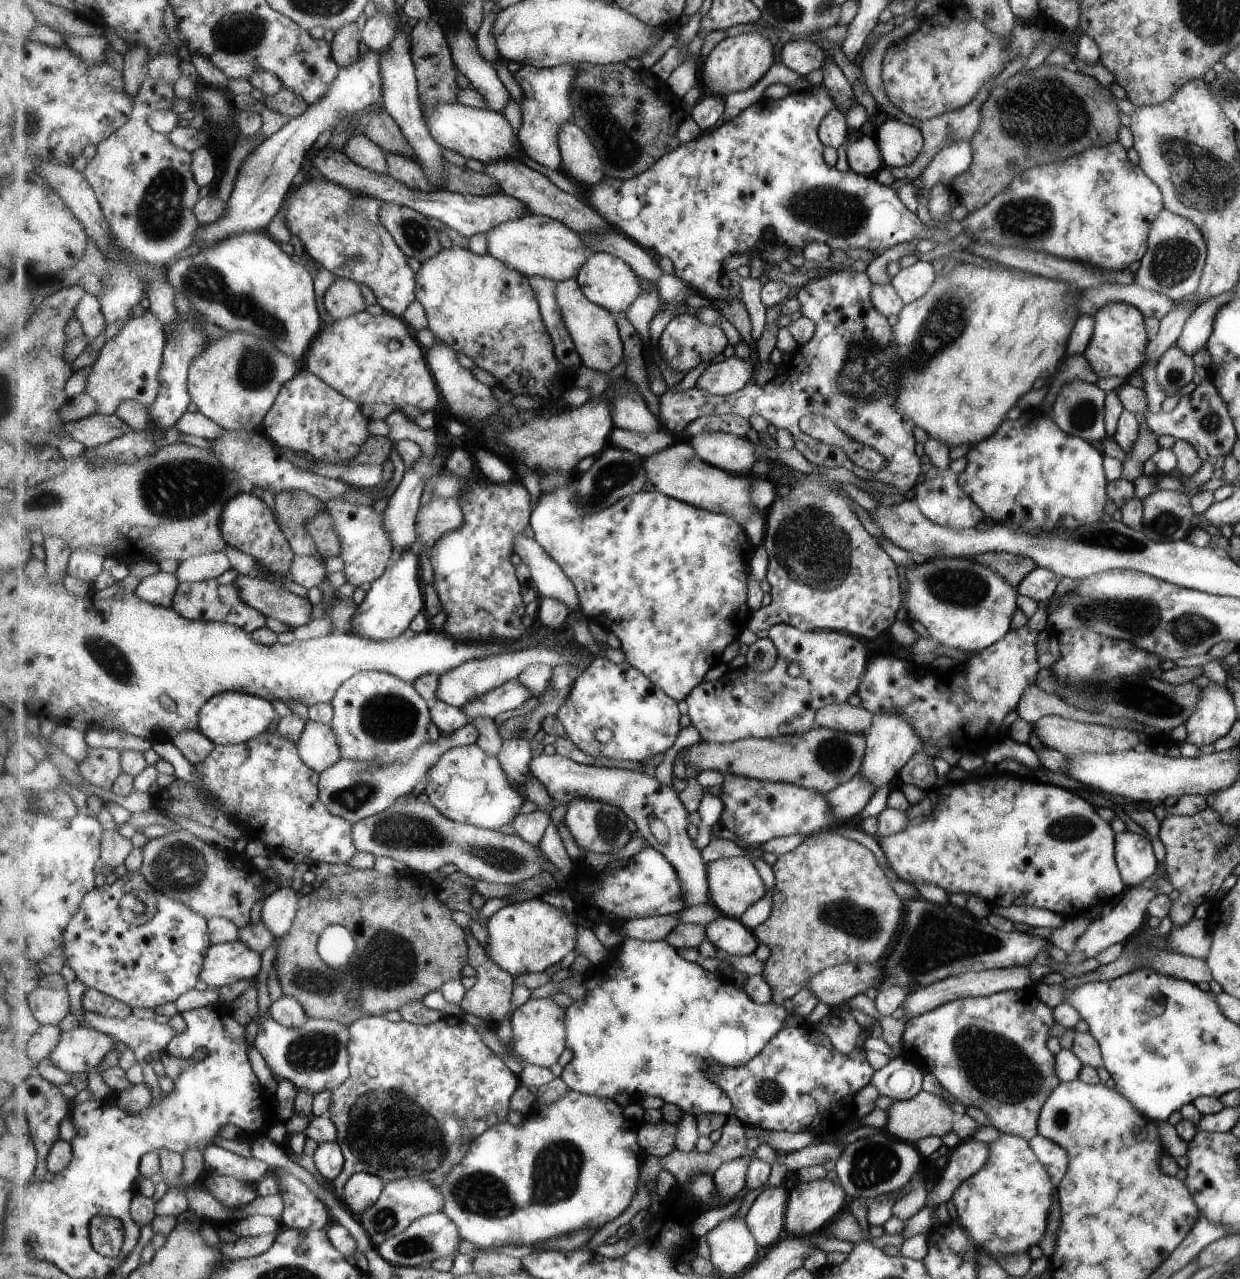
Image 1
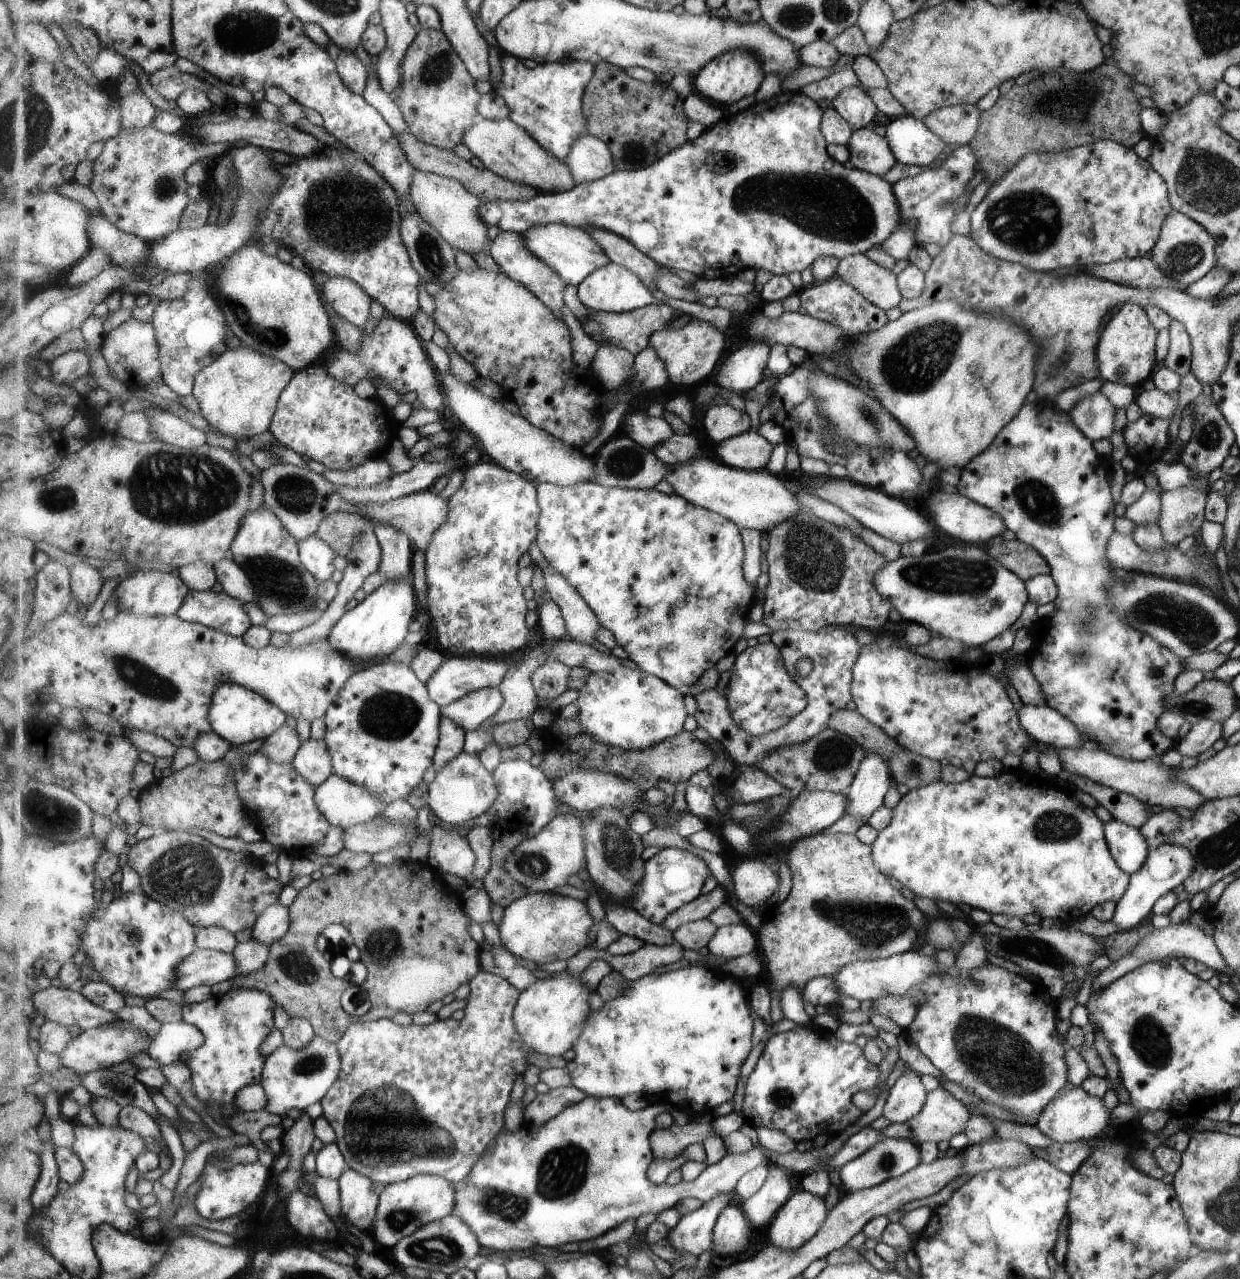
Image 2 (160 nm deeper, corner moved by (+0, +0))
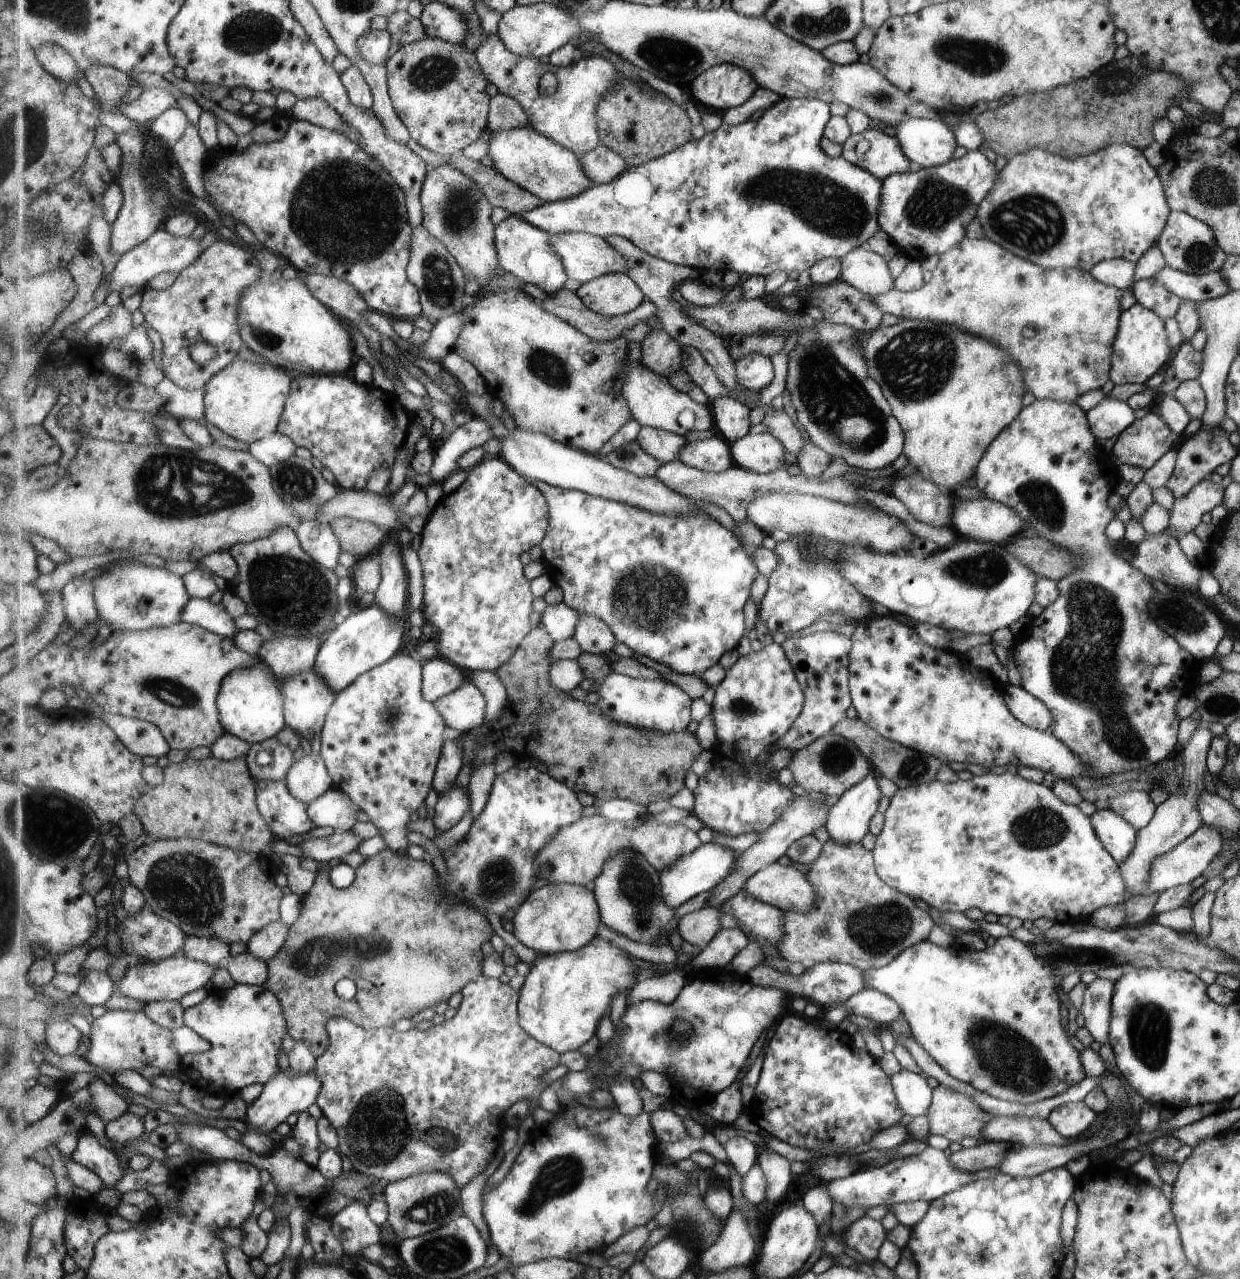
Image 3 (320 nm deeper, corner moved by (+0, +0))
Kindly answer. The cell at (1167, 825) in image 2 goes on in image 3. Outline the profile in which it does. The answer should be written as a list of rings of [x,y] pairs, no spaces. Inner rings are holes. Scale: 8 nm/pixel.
[[[1200,722],[1185,748],[1179,752],[1183,756],[1182,767],[1184,771],[1180,778],[1181,783],[1178,784],[1178,791],[1171,793],[1166,800],[1157,805],[1149,822],[1143,828],[1136,830],[1135,844],[1129,851],[1129,854],[1124,856],[1121,864],[1119,864],[1121,877],[1123,882],[1125,882],[1127,899],[1130,896],[1142,895],[1146,888],[1145,884],[1148,879],[1149,867],[1158,856],[1175,848],[1184,838],[1187,838],[1202,825],[1196,802],[1198,801],[1198,795],[1210,789],[1208,784],[1209,776],[1206,770],[1206,752],[1213,736],[1214,734],[1211,734],[1206,724]]]

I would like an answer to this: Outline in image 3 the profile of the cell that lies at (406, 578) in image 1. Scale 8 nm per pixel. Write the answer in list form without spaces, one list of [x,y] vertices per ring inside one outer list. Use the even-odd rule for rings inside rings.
[[[376,602],[367,608],[366,606],[355,608],[342,623],[327,634],[327,640],[324,640],[319,649],[314,668],[339,694],[367,671],[391,660],[403,646],[403,638],[408,627],[406,618],[399,619],[391,615]]]

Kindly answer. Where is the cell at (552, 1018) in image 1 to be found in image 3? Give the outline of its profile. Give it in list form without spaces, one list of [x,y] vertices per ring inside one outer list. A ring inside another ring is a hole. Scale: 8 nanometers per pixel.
[[[593,940],[574,951],[537,954],[520,990],[518,1011],[522,1027],[561,1054],[581,1048],[597,1034],[613,998],[621,991],[629,992],[638,983],[637,971],[641,966],[619,945],[603,940]]]

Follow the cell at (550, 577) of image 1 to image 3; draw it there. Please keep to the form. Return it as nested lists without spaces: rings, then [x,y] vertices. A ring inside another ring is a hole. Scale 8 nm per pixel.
[[[581,615],[578,622],[575,640],[579,641],[584,652],[605,655],[617,646],[618,640],[613,629],[600,618]]]

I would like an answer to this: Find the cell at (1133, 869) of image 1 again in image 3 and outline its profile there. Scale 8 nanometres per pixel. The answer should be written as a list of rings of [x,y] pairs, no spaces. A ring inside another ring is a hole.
[[[1097,809],[1090,819],[1103,848],[1121,864],[1135,844],[1136,830],[1111,809]]]

